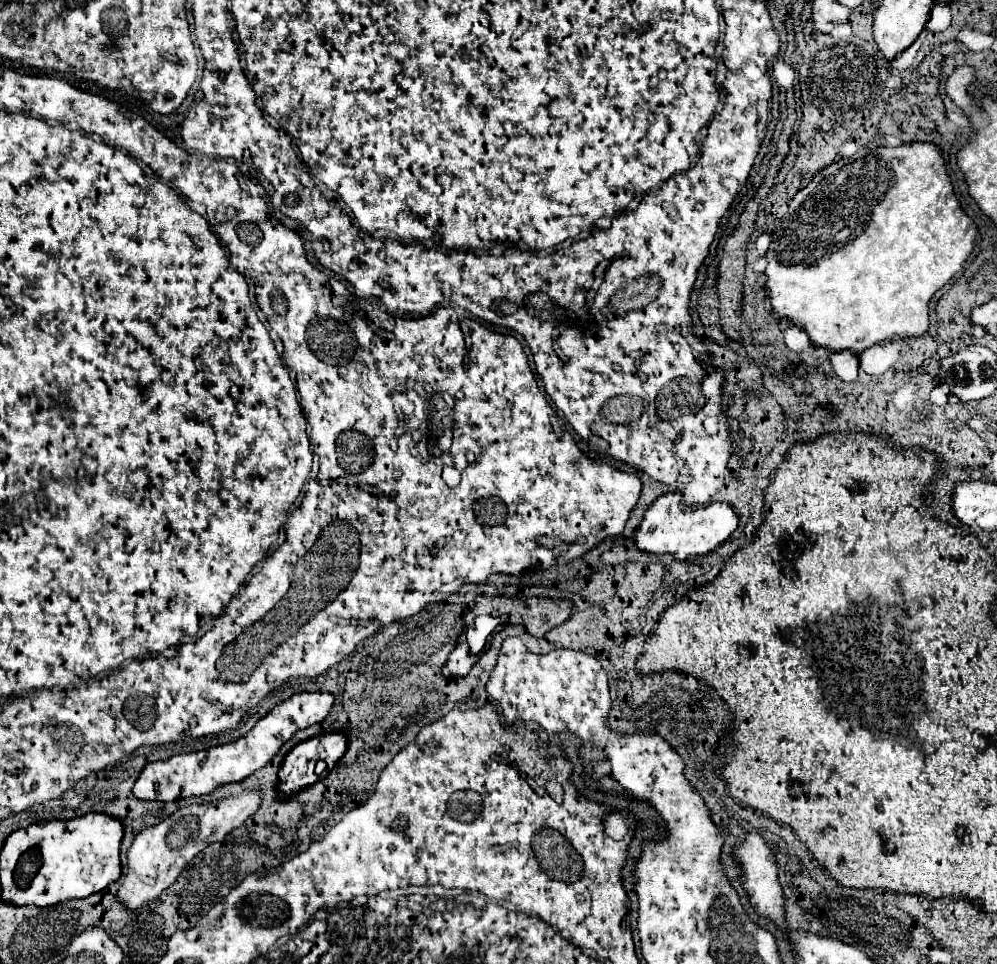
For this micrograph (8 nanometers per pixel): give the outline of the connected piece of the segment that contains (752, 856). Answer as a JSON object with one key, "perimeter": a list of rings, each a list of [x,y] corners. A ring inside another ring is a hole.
{"perimeter":[[[756,831],[748,833],[748,837],[738,845],[734,855],[738,857],[740,865],[744,867],[744,889],[750,895],[750,903],[758,909],[758,913],[768,915],[770,919],[778,921],[778,927],[786,927],[782,887],[780,887],[778,877],[776,877],[776,865],[774,865],[774,859],[772,859],[772,851],[768,849],[764,837],[760,833],[756,833]]]}

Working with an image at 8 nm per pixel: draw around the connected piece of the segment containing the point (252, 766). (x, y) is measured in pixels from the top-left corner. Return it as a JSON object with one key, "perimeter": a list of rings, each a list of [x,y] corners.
{"perimeter":[[[302,691],[294,693],[288,699],[274,705],[256,725],[252,731],[248,731],[244,737],[232,743],[224,743],[218,747],[206,749],[206,751],[192,751],[192,753],[180,753],[166,761],[154,761],[146,763],[140,777],[134,783],[134,795],[138,799],[160,799],[160,801],[176,801],[186,799],[194,795],[206,795],[214,791],[218,785],[242,781],[248,775],[252,775],[256,769],[264,767],[278,749],[298,731],[312,723],[322,721],[328,711],[334,705],[334,695],[328,691]]]}

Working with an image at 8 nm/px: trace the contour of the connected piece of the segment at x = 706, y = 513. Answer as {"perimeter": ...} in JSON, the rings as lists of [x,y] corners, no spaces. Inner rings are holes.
{"perimeter":[[[666,493],[658,497],[646,511],[634,541],[638,549],[650,553],[672,553],[678,561],[692,555],[704,555],[730,539],[738,527],[738,515],[730,503],[712,503],[704,509],[680,509],[680,495]]]}

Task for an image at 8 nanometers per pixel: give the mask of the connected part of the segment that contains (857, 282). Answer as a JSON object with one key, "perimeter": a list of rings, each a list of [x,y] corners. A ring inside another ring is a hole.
{"perimeter":[[[924,141],[924,143],[906,143],[906,145],[900,145],[900,147],[864,147],[864,149],[860,149],[856,155],[844,157],[844,159],[832,163],[830,167],[822,169],[822,171],[818,173],[818,179],[816,179],[816,181],[814,181],[814,179],[812,179],[812,181],[804,181],[804,187],[788,201],[788,205],[790,205],[790,207],[788,207],[788,213],[782,211],[784,215],[780,217],[780,223],[778,223],[774,235],[772,235],[770,249],[768,249],[768,253],[766,253],[766,257],[768,257],[768,267],[766,267],[768,281],[766,281],[766,287],[770,289],[770,303],[772,303],[772,307],[780,313],[780,319],[794,319],[794,321],[798,321],[798,323],[806,329],[806,333],[810,335],[810,341],[812,341],[814,345],[826,345],[826,347],[830,347],[832,351],[854,349],[856,353],[860,353],[860,351],[872,347],[874,343],[880,343],[880,341],[886,341],[886,339],[918,337],[918,335],[926,333],[926,331],[928,331],[928,303],[930,303],[932,295],[934,295],[936,291],[940,291],[956,273],[960,273],[960,271],[964,269],[964,263],[966,263],[966,259],[972,255],[972,251],[974,251],[974,241],[976,241],[976,237],[978,237],[978,225],[972,221],[972,217],[968,217],[968,213],[960,207],[960,203],[956,203],[956,195],[954,195],[954,191],[952,191],[952,181],[950,181],[950,175],[946,173],[946,167],[944,167],[942,149],[940,149],[936,143],[928,143],[928,141]]]}

